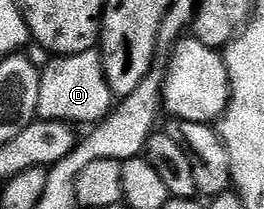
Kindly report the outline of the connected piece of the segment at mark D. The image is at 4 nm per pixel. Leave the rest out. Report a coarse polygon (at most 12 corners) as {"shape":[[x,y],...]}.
{"shape":[[97,49],[41,67],[37,117],[97,124],[112,95]]}

